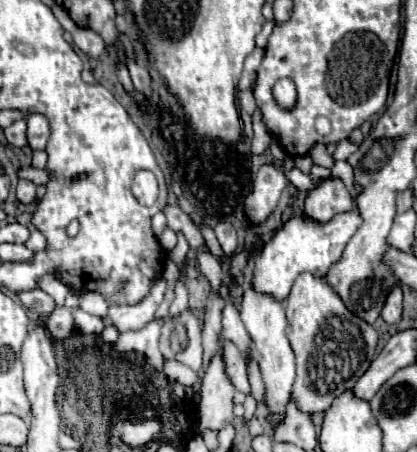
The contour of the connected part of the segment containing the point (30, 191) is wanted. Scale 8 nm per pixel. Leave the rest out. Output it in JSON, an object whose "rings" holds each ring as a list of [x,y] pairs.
{"rings":[[[20,179],[18,187],[16,187],[16,199],[22,201],[22,203],[34,203],[34,199],[36,199],[36,185],[32,181]]]}

